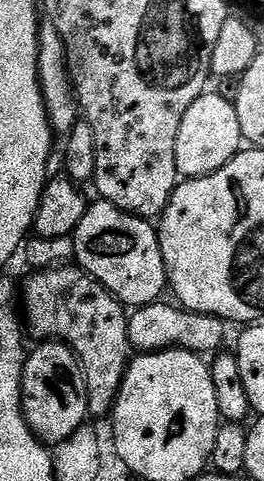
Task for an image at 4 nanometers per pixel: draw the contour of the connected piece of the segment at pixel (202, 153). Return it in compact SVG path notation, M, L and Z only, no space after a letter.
M204 92L184 112L180 133L176 136L176 168L183 179L203 178L228 164L240 153L244 139L240 132L240 116L233 101L215 92Z

